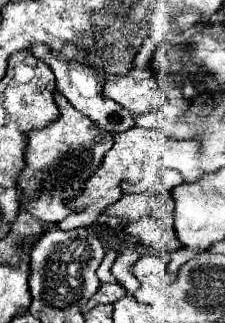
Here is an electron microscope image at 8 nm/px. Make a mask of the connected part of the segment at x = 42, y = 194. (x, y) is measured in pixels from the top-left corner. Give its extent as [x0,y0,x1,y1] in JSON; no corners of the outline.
[16,93,114,225]

